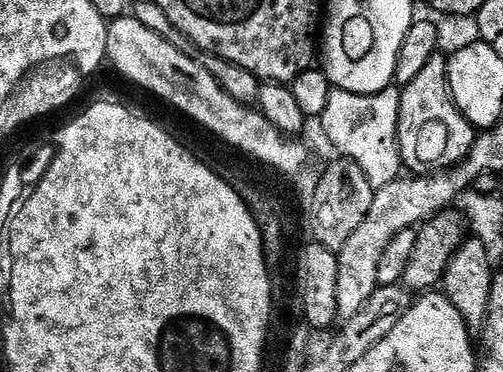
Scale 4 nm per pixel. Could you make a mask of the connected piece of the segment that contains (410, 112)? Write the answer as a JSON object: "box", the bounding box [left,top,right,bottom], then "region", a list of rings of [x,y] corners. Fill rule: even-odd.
{"box":[397,53,475,172],"region":[[[434,53],[420,74],[400,90],[397,148],[401,165],[410,172],[442,172],[457,166],[469,156],[475,141],[474,125],[458,110],[450,94],[447,59],[441,56]]]}

